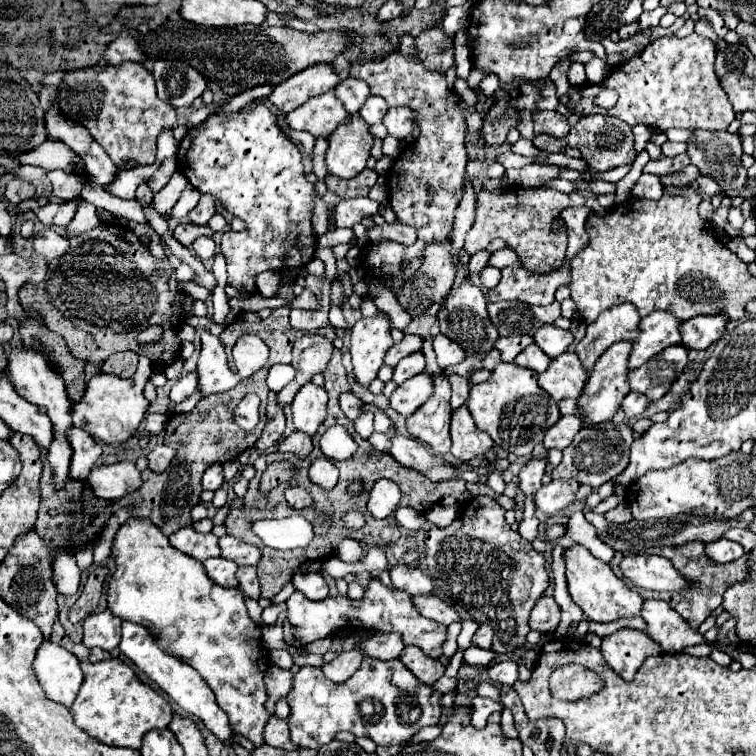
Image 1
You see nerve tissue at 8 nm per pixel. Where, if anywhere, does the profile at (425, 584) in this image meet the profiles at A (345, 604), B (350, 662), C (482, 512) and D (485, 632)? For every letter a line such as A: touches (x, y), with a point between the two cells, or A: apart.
A: touches (403, 591)
B: apart
C: touches (431, 580)
D: apart

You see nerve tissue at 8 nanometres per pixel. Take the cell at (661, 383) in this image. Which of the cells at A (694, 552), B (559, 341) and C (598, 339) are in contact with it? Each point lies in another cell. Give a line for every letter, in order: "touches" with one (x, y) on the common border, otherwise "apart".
A: apart
B: apart
C: apart

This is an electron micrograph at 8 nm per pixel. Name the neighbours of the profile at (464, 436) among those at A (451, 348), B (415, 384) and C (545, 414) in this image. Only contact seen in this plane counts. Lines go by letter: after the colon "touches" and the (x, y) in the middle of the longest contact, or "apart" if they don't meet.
A: apart
B: apart
C: touches (479, 427)

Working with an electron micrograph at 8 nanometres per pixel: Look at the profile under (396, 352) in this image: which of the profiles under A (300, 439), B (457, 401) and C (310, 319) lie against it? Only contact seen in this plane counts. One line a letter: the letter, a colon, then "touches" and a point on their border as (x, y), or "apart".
A: apart
B: apart
C: apart

